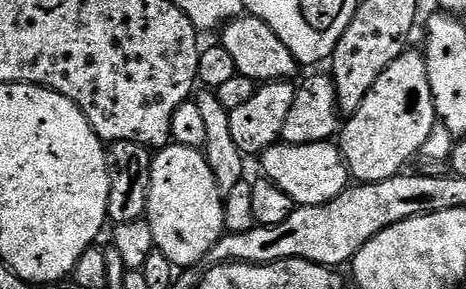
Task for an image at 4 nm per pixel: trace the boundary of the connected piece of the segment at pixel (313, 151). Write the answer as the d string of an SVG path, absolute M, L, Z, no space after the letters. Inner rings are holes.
M333 141L311 145L279 142L260 155L259 163L265 170L262 171L264 178L279 185L279 189L283 189L283 193L287 193L287 197L291 197L297 207L323 205L339 197L339 193L343 193L351 183L349 167L345 163L341 148Z

